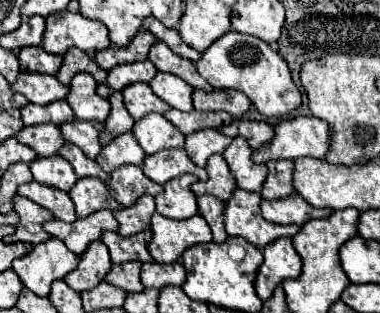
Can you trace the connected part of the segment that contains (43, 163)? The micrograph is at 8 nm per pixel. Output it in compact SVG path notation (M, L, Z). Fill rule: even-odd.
M60 155L38 157L34 163L30 163L30 171L34 175L34 181L56 187L60 191L70 191L78 181L70 163L66 163L66 159L62 159Z

